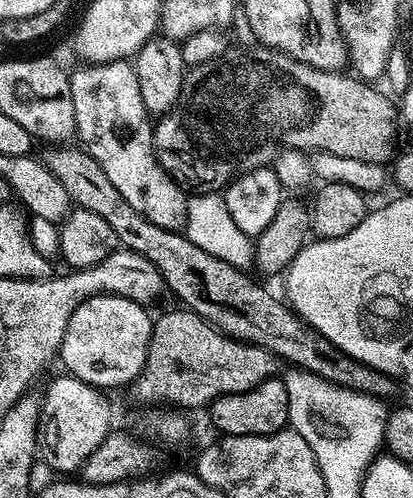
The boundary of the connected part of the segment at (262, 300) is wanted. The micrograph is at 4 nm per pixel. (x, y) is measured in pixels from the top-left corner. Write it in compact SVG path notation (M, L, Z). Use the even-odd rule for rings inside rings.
M69 148L50 149L53 151L50 152L49 158L47 157L47 165L49 171L61 181L63 188L67 188L70 203L74 207L90 209L91 212L95 212L95 214L107 220L107 224L117 234L118 243L124 249L134 250L139 256L151 260L151 264L155 264L155 268L161 274L164 289L168 293L170 290L181 301L178 303L182 307L188 308L201 318L205 318L210 325L216 326L222 333L241 342L261 346L271 353L277 354L277 357L290 367L311 372L336 386L342 386L360 394L373 394L375 390L373 382L386 381L386 374L373 370L362 362L347 356L344 352L335 348L321 334L316 334L309 329L308 325L302 322L280 297L277 299L271 291L264 290L259 283L248 278L242 267L227 264L227 260L219 260L219 256L211 256L211 252L203 252L203 248L199 248L199 244L191 244L191 240L185 237L184 233L159 228L155 224L151 224L151 220L147 220L139 212L135 212L135 208L131 208L131 204L127 204L127 200L123 200L123 196L119 196L115 184L111 184L111 180L107 180L107 172L103 172L103 168L99 168L99 164L90 154L84 152L75 154L65 149Z

